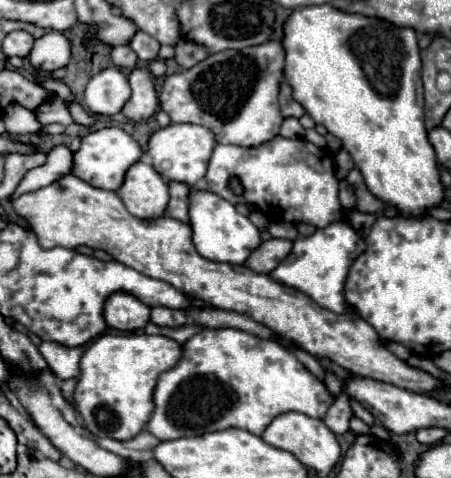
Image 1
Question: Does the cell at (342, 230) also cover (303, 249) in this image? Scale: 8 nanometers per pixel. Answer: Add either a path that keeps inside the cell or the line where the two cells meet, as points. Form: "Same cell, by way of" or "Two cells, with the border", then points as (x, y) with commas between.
Same cell, by way of (333, 244)

